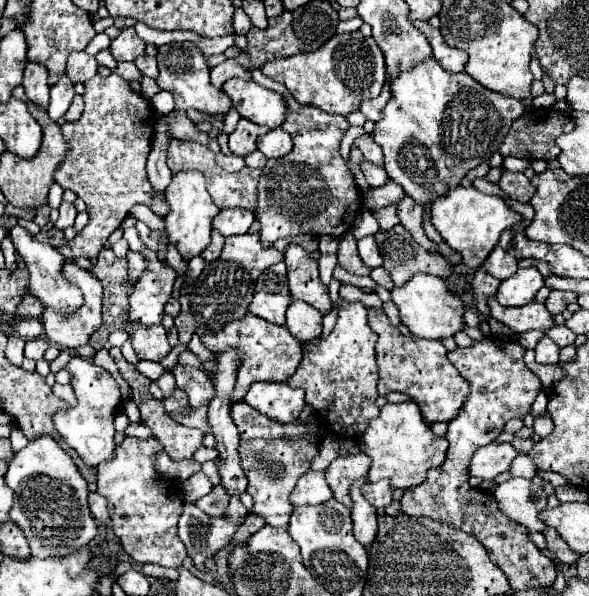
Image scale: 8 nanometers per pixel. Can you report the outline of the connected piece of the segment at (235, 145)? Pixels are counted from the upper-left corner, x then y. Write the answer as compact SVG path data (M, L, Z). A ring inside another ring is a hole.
M240 119L240 123L236 125L234 133L228 135L228 145L230 151L238 157L246 157L252 151L256 151L256 141L260 135L264 135L266 131L270 131L268 127L260 127L250 123L248 119Z

